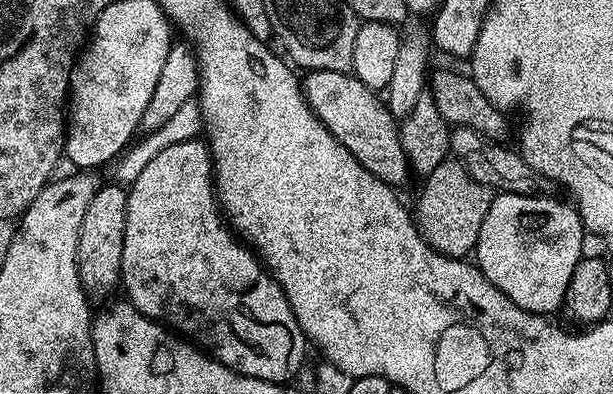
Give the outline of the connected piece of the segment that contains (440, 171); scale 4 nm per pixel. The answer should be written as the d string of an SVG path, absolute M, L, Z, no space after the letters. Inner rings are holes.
M448 158L424 177L426 184L418 196L416 223L418 233L442 256L466 258L478 247L480 230L488 214L488 206L493 202L495 193L486 184L470 177L465 163Z

